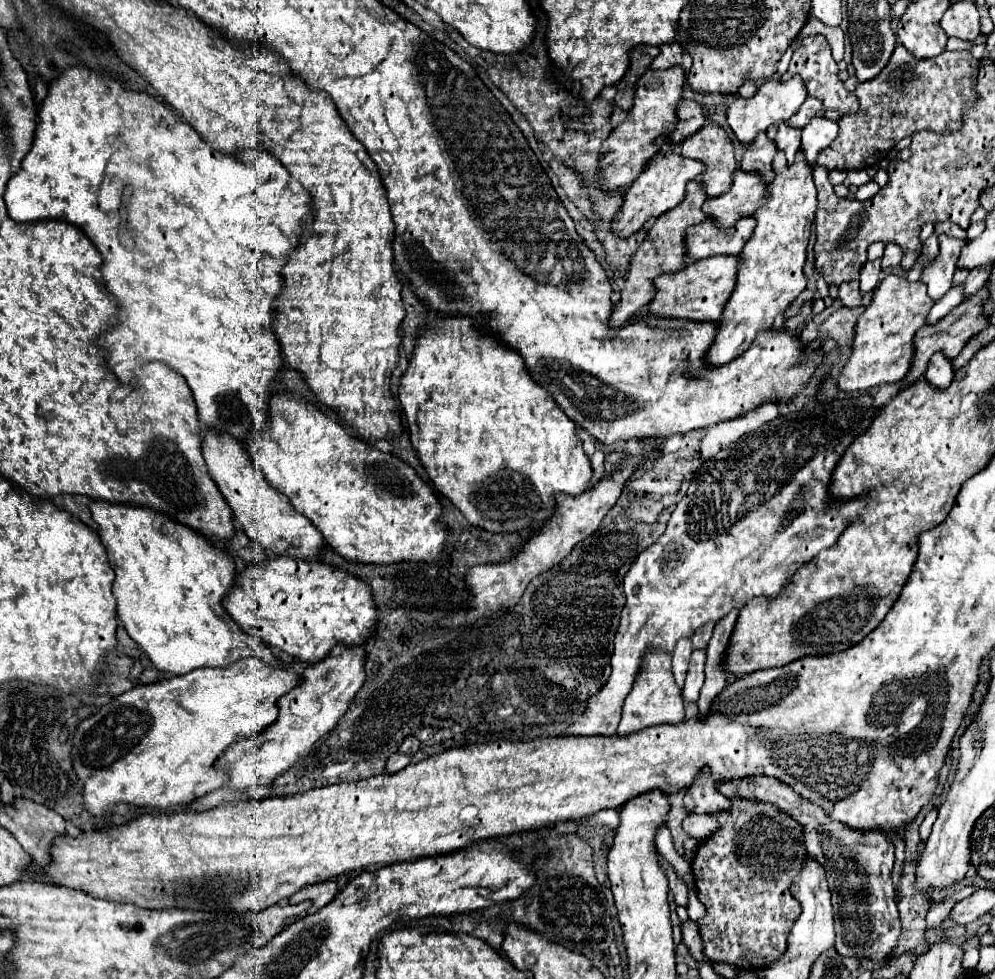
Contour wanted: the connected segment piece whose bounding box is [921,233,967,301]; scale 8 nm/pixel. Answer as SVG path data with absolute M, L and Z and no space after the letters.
M939 235L939 255L935 263L923 271L921 281L927 285L927 293L933 301L941 299L953 287L953 273L957 269L957 257L967 239L955 239L949 235Z

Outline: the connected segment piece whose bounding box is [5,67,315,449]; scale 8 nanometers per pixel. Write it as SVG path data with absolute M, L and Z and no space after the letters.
M69 67L59 79L55 79L49 85L49 93L41 105L39 111L39 123L35 129L33 147L23 159L21 171L11 177L5 191L5 205L9 211L9 217L13 221L45 221L45 219L61 219L65 223L77 225L85 235L93 241L93 245L103 255L103 279L107 283L107 289L117 295L123 313L127 315L127 321L121 323L119 329L113 329L105 335L101 335L99 345L107 351L107 365L109 369L123 381L131 383L137 377L137 369L151 361L167 363L173 371L185 377L187 385L193 391L199 421L215 431L227 431L231 437L235 437L245 449L249 447L249 437L255 431L253 423L269 423L269 401L275 395L275 381L281 373L281 345L277 341L277 335L273 331L275 325L275 313L273 303L275 297L281 295L281 285L285 285L281 277L281 269L285 261L289 261L291 253L297 249L299 241L307 237L313 225L315 211L311 209L311 197L301 187L299 181L295 181L281 163L277 163L265 149L249 149L239 155L225 155L223 151L215 149L209 141L201 139L201 135L189 125L183 123L183 119L165 107L163 103L155 101L147 93L135 93L129 89L123 89L117 81L103 79L97 73L85 69L85 67Z

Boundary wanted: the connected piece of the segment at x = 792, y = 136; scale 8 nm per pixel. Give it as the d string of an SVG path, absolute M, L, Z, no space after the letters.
M783 121L781 125L773 125L773 129L767 129L769 135L773 135L773 141L777 143L779 149L785 151L787 161L793 163L795 153L801 145L801 129L793 129L787 121Z

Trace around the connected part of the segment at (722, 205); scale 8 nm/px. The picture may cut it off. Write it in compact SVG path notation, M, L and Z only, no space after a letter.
M741 169L733 175L733 187L719 197L705 201L703 211L715 217L717 225L733 227L741 217L751 217L757 211L757 205L769 197L769 183L761 173L745 173Z

